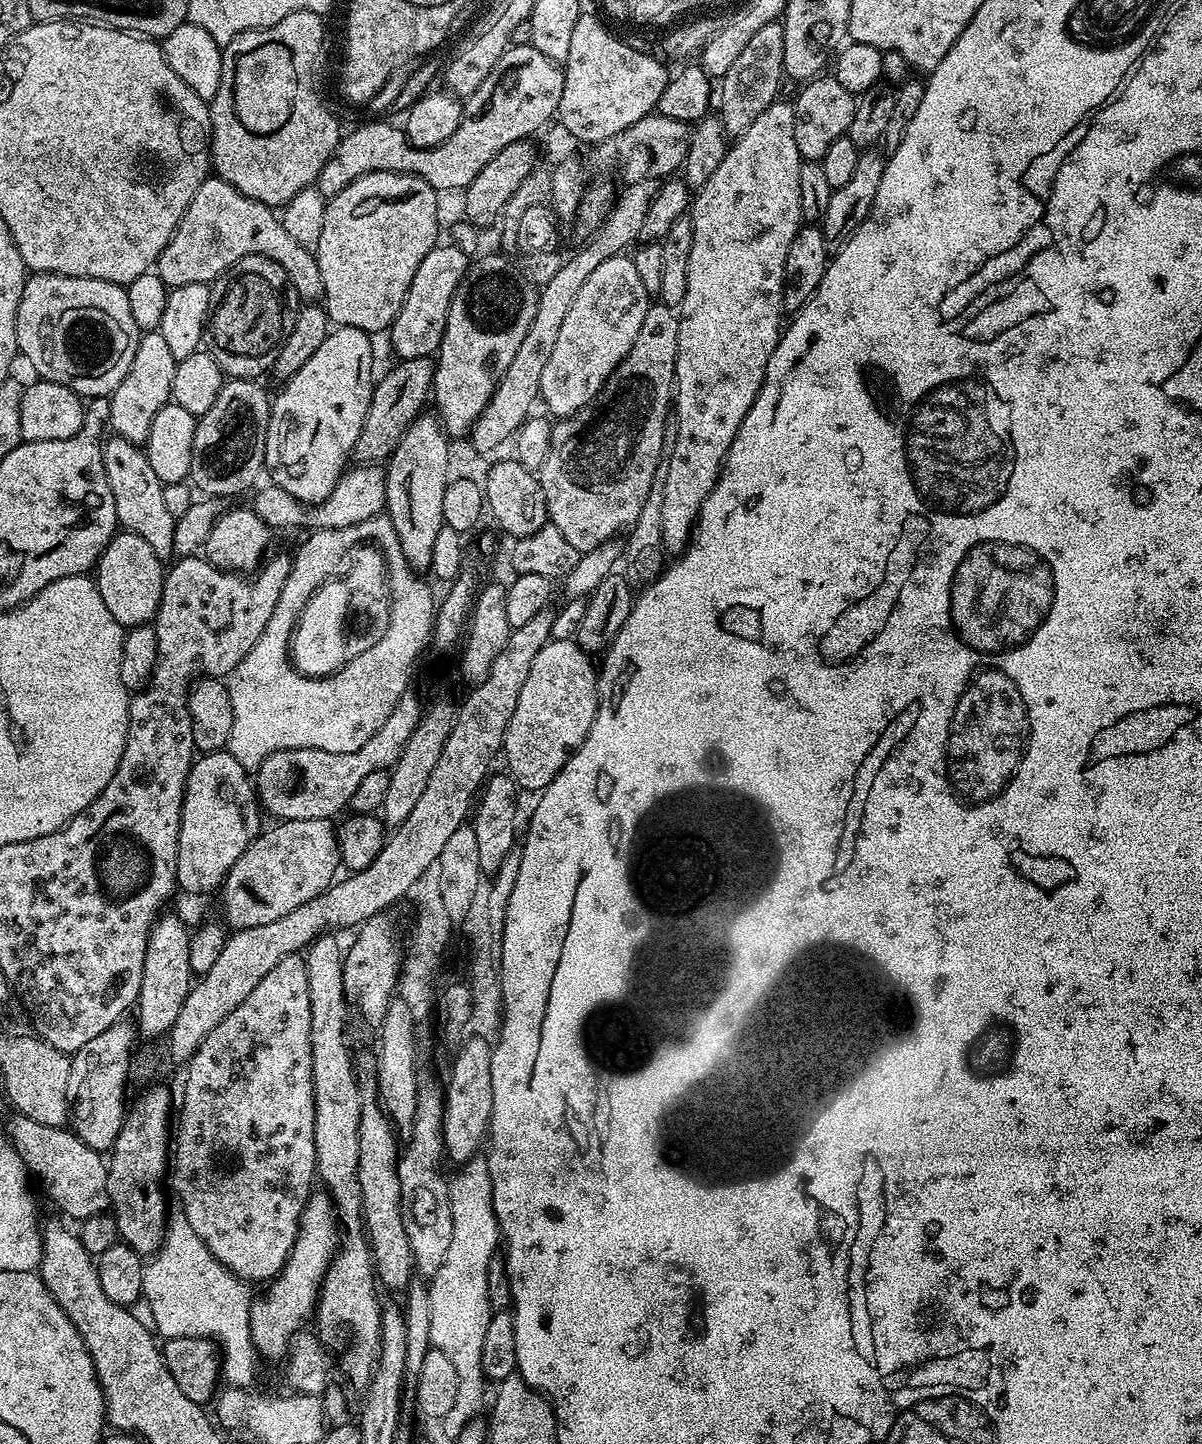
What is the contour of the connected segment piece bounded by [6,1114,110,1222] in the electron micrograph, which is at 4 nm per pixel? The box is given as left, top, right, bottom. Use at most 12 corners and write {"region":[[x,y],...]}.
{"region":[[12,1114],[6,1135],[75,1222],[109,1211],[105,1157]]}

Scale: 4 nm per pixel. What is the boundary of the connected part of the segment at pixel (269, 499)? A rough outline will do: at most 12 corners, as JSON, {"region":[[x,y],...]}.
{"region":[[349,467],[309,508],[276,484],[252,512],[273,530],[358,526],[385,511],[384,472]]}

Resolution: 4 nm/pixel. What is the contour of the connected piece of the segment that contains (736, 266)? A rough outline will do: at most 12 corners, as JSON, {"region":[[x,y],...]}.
{"region":[[778,98],[690,204],[661,542],[754,406],[800,227]]}

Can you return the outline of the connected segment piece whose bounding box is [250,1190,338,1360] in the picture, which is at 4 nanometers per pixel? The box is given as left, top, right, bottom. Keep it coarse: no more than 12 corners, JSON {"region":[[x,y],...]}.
{"region":[[313,1191],[284,1268],[250,1306],[276,1360],[313,1319],[338,1247],[332,1197]]}

